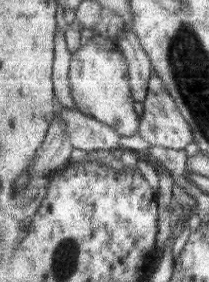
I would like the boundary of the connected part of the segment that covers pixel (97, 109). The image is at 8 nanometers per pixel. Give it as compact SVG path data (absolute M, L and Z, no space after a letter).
M98 40L81 46L73 55L70 67L70 87L77 107L110 126L116 126L122 135L140 134L142 127L142 105L134 95L130 77L130 63L122 49L104 48Z

